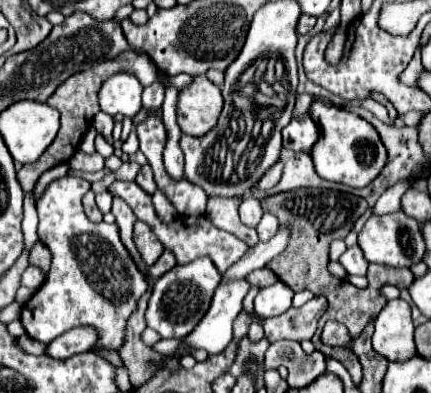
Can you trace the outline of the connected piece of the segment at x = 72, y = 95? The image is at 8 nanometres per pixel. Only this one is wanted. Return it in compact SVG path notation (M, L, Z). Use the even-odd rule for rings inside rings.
M129 50L126 51L125 54L119 54L119 56L113 58L113 60L107 60L107 62L103 62L103 64L97 64L97 66L93 66L93 68L91 67L89 70L79 72L79 74L73 74L69 80L65 80L65 82L53 92L53 96L47 100L47 104L49 104L51 108L59 110L59 114L61 114L61 130L59 130L57 138L53 140L53 144L49 146L49 150L45 150L45 154L43 154L37 162L33 162L33 166L23 166L23 168L19 168L17 180L19 180L21 188L23 188L23 192L33 190L33 184L37 182L37 178L39 178L45 170L49 170L49 168L53 168L53 166L65 162L67 158L71 158L71 156L77 152L77 146L79 146L79 142L81 142L81 134L85 134L85 128L91 124L93 116L99 112L97 94L99 94L103 82L105 82L107 78L111 78L111 74L123 72L123 70L125 70L125 64L126 71L134 74L143 87L147 87L157 80L157 66L153 66L153 62L149 56L147 56L147 54L137 54L137 52Z

